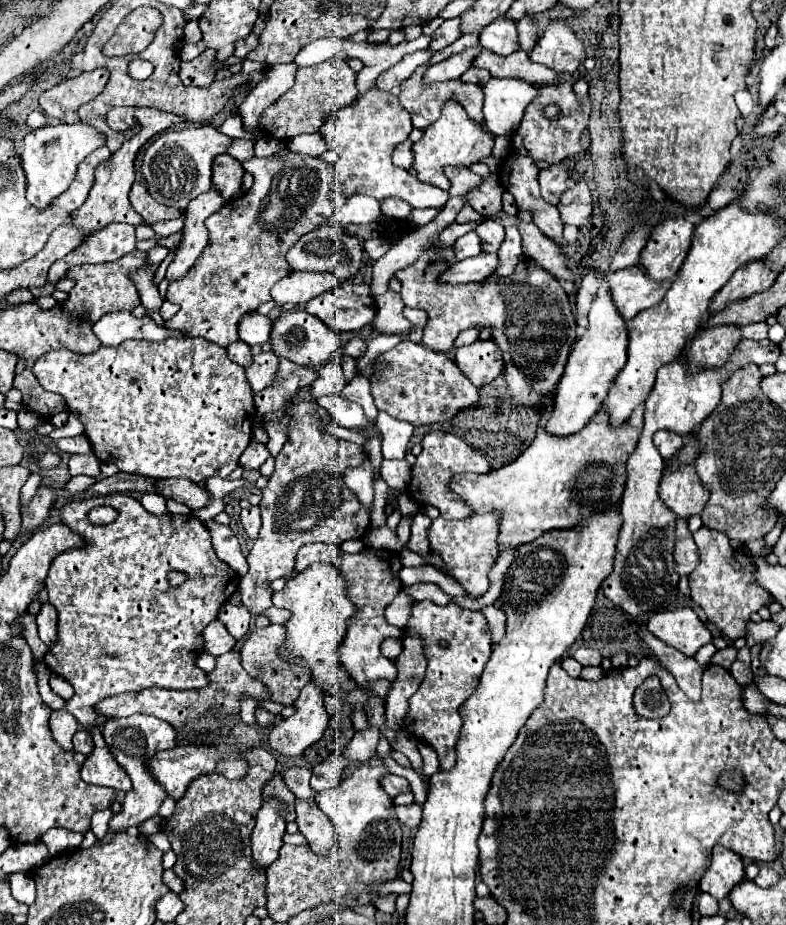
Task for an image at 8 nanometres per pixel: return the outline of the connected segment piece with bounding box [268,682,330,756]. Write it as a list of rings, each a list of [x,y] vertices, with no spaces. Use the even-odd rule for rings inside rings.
[[[306,684],[294,702],[296,712],[272,726],[268,746],[282,756],[300,756],[308,746],[316,744],[328,726],[324,698],[314,684]]]

